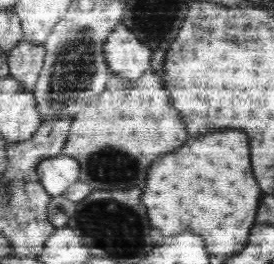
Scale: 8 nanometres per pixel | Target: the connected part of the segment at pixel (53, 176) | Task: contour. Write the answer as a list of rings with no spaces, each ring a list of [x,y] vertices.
[[[61,154],[43,159],[36,173],[52,197],[63,195],[69,186],[80,180],[80,163],[76,158]]]

